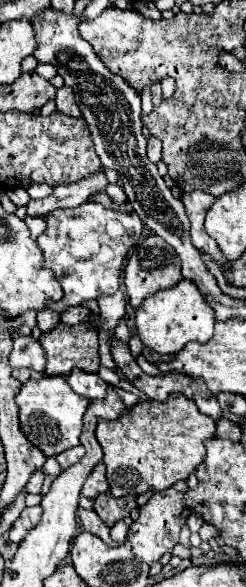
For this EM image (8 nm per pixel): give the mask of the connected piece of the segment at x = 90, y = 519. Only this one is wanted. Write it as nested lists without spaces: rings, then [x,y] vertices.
[[[78,508],[78,516],[80,516],[80,522],[84,526],[84,530],[96,534],[98,538],[102,538],[104,542],[112,544],[112,538],[110,538],[110,530],[108,526],[98,518],[98,514],[94,510],[84,510],[84,508]]]

